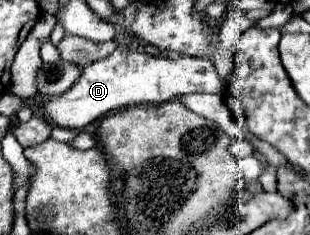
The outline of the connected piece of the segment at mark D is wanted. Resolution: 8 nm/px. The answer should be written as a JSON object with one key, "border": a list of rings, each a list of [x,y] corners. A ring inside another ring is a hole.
{"border":[[[119,43],[119,49],[115,49],[113,55],[83,67],[81,77],[73,83],[71,89],[49,99],[43,105],[43,117],[57,127],[81,131],[85,125],[113,109],[139,103],[165,103],[177,97],[177,93],[191,93],[191,73],[209,73],[209,93],[219,93],[219,75],[209,59],[153,57],[147,53],[131,51],[125,43]],[[177,83],[181,83],[181,89]]]}

